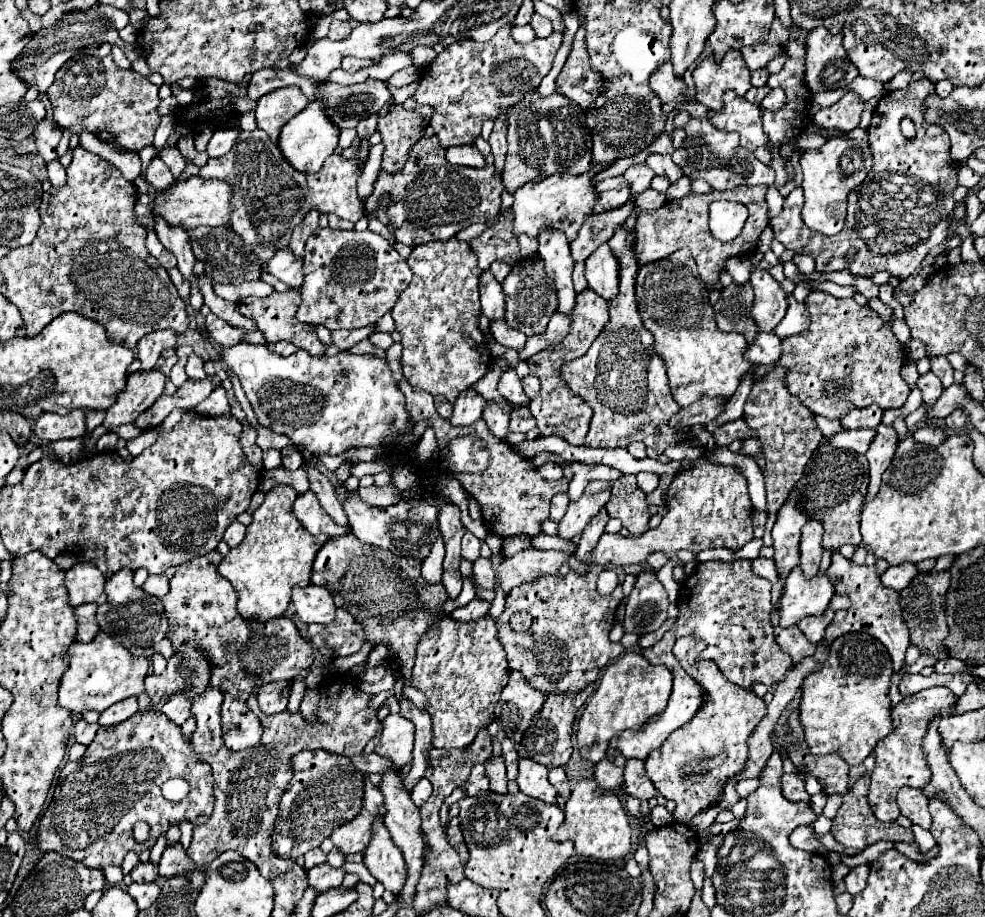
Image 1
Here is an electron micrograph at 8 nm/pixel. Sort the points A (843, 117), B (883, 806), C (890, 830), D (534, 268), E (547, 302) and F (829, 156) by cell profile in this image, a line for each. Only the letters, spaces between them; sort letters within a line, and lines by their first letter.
A
B
C
D E
F

